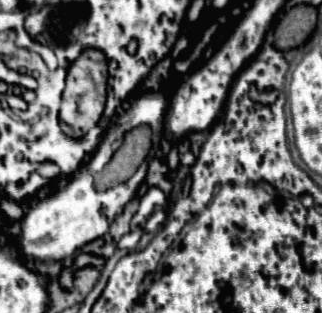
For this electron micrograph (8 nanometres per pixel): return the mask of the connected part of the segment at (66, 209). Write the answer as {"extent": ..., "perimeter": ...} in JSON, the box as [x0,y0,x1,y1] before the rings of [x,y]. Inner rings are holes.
{"extent":[18,149,146,263],"perimeter":[[[96,149],[92,159],[78,171],[78,175],[66,185],[66,189],[40,201],[34,209],[30,209],[30,213],[26,213],[26,217],[22,219],[22,233],[20,233],[20,241],[18,241],[22,255],[44,261],[44,263],[64,261],[66,257],[80,251],[86,243],[102,237],[108,231],[114,217],[136,195],[140,183],[144,181],[144,175],[146,175],[146,165],[142,165],[126,183],[114,185],[108,189],[98,189],[96,175],[108,165],[114,151],[116,149],[112,149],[112,151]]]}

